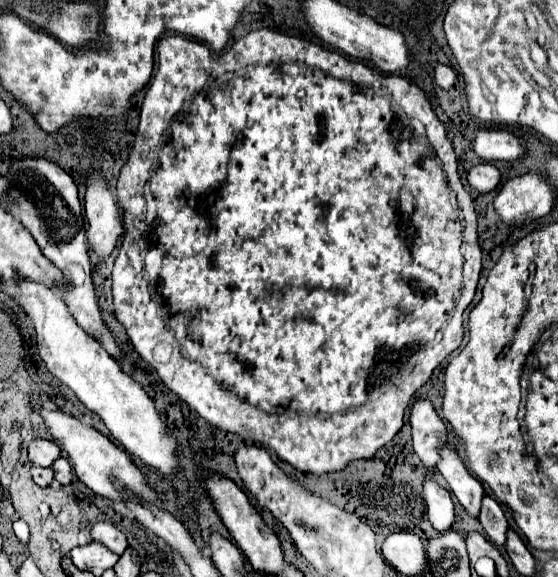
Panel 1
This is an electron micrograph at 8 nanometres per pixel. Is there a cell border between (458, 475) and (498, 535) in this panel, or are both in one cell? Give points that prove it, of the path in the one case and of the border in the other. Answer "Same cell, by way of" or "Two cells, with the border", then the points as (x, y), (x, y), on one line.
Two cells, with the border (478, 519), (479, 514), (481, 513), (482, 501), (484, 495), (486, 495)

